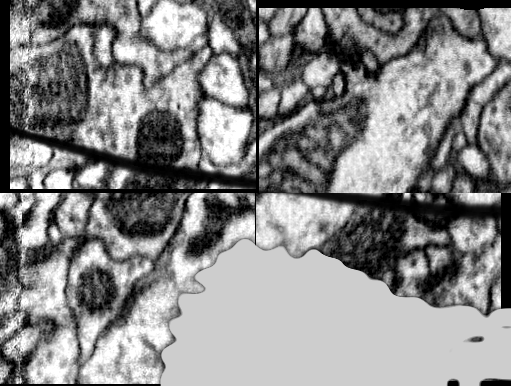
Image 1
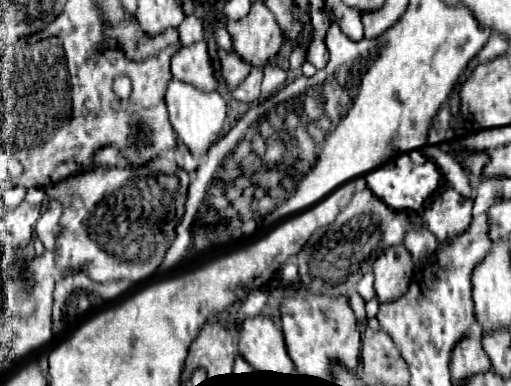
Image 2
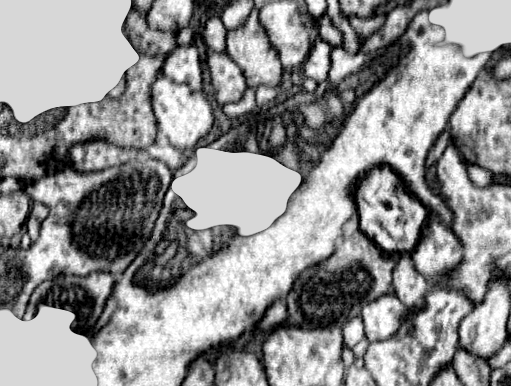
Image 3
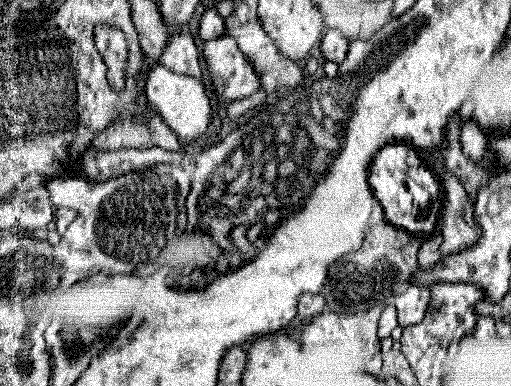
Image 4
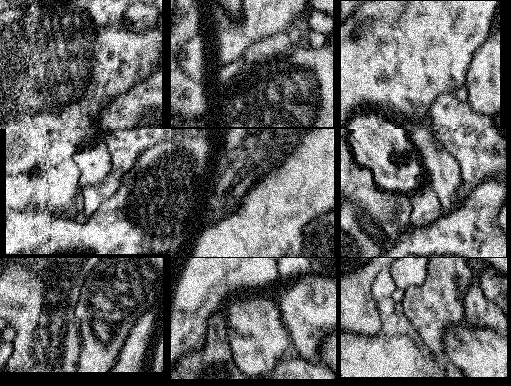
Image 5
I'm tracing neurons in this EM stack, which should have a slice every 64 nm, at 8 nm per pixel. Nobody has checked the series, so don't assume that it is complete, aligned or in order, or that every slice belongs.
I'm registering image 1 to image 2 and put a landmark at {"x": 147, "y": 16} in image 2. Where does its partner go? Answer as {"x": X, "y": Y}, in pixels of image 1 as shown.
{"x": 170, "y": 22}

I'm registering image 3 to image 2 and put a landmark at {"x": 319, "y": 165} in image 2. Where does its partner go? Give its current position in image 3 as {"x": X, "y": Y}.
{"x": 308, "y": 180}

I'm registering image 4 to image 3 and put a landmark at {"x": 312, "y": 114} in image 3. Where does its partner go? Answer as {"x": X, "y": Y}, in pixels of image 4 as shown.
{"x": 329, "y": 98}

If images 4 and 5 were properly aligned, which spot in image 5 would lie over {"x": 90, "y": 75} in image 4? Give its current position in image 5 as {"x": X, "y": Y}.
{"x": 119, "y": 55}

